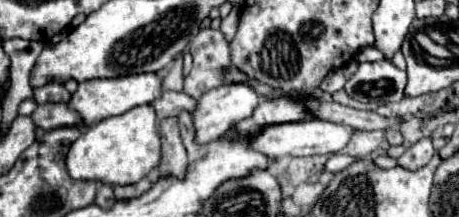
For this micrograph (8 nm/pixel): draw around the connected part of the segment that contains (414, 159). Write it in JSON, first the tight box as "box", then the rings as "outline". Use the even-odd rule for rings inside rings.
{"box":[397,137,437,171],"outline":[[[425,137],[423,141],[417,141],[415,145],[411,145],[411,147],[397,159],[397,163],[399,163],[401,167],[413,171],[413,169],[419,169],[419,167],[427,165],[435,153],[437,153],[437,149],[433,147],[431,139]]]}

